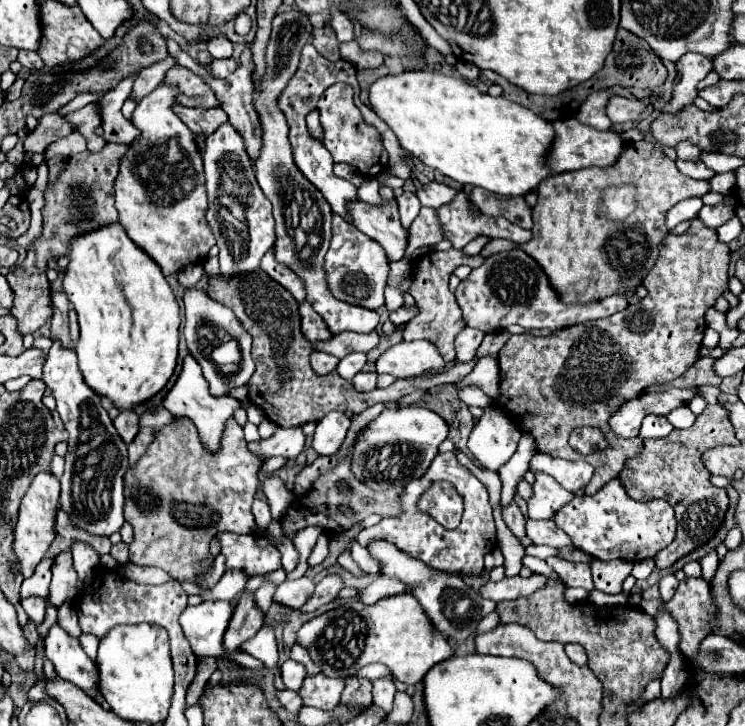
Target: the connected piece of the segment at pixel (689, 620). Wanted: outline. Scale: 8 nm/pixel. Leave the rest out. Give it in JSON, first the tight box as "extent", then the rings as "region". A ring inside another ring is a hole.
{"extent":[640,577,715,659],"region":[[[685,577],[685,579],[679,583],[679,587],[677,587],[673,599],[667,601],[667,603],[664,603],[662,599],[643,599],[640,603],[640,607],[645,613],[652,617],[657,615],[659,607],[665,607],[667,611],[671,611],[671,616],[675,617],[675,621],[679,623],[681,651],[683,651],[683,655],[685,655],[687,659],[697,651],[699,641],[701,641],[707,633],[711,633],[711,629],[709,629],[709,619],[715,615],[715,605],[711,603],[711,597],[709,597],[709,585],[707,585],[707,581],[705,581],[703,577]]]}

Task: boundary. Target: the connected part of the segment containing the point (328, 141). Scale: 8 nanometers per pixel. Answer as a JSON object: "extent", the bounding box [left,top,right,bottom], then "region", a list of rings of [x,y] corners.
{"extent":[317,83,387,177],"region":[[[335,83],[331,85],[319,99],[317,109],[321,113],[321,125],[323,125],[323,145],[331,151],[335,163],[349,163],[353,165],[361,175],[377,177],[383,173],[387,163],[387,151],[381,143],[381,137],[375,127],[365,125],[361,119],[359,109],[353,103],[353,89],[347,83]]]}

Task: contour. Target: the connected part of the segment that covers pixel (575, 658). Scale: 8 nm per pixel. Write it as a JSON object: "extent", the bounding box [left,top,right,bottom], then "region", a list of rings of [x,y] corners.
{"extent":[565,643,587,665],"region":[[[567,643],[567,645],[565,645],[565,653],[567,653],[567,657],[569,657],[573,663],[577,663],[577,665],[587,665],[587,653],[583,651],[581,645]]]}

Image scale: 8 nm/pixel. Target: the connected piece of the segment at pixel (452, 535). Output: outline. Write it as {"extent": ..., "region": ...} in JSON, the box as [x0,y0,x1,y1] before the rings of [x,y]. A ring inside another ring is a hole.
{"extent":[359,453,497,573],"region":[[[441,453],[433,459],[431,467],[427,469],[427,473],[421,479],[411,479],[411,483],[407,483],[403,487],[403,493],[399,495],[399,503],[401,503],[401,513],[397,517],[383,517],[377,525],[373,527],[365,527],[359,531],[359,539],[361,543],[367,543],[369,539],[387,539],[391,543],[395,543],[401,551],[411,553],[413,557],[419,557],[421,561],[425,561],[429,567],[435,569],[443,569],[443,571],[475,571],[481,573],[483,567],[483,557],[495,549],[497,539],[495,539],[495,523],[493,523],[493,515],[491,515],[491,505],[489,505],[489,497],[487,497],[487,489],[485,485],[467,469],[463,467],[453,453]],[[435,481],[449,481],[451,485],[455,485],[457,493],[461,495],[463,503],[465,503],[465,511],[461,517],[461,523],[457,529],[443,529],[439,523],[435,523],[435,519],[431,519],[431,515],[421,513],[417,509],[417,503],[421,499],[421,495],[435,483]]]}

